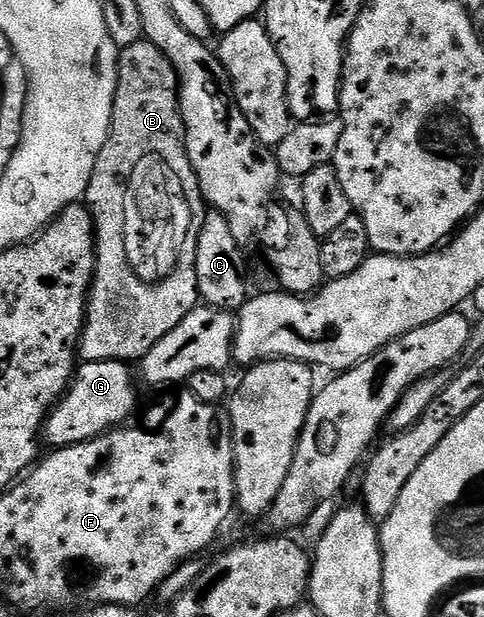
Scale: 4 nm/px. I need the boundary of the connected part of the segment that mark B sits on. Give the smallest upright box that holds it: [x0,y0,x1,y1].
[78,40,200,363]

